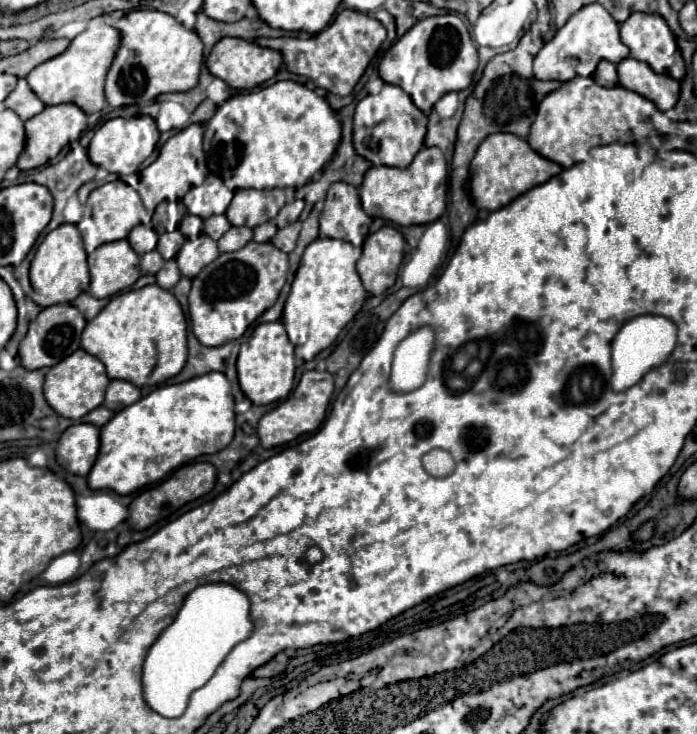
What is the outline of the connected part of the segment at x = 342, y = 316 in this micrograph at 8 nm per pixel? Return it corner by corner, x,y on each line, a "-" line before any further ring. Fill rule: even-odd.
318,237
304,251
282,315
286,333
296,349
296,357
312,361
322,349
336,341
344,325
362,309
366,291
356,273
358,257
360,251
352,243
326,237

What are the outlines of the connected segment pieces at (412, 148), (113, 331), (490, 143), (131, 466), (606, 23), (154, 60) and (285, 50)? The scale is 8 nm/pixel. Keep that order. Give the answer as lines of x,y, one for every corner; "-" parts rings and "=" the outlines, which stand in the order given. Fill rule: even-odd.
384,85
378,95
368,95
356,105
354,113
354,149
372,165
408,167
414,155
424,147
428,117
416,109
414,101
396,85
=
146,285
112,297
110,303
86,323
82,347
106,365
110,379
124,379
136,387
158,385
178,375
186,363
186,327
178,299
158,285
=
494,133
488,135
476,151
472,159
472,201
478,209
496,211
520,197
522,193
530,191
536,185
546,183
554,175
562,171
560,165
540,157
526,139
512,135
512,133
=
206,373
184,383
164,385
154,389
150,395
142,397
134,405
128,405
114,413
114,417
100,429
100,451
98,459
88,473
86,481
92,491
110,489
118,495
130,495
138,489
162,481
168,473
180,465
206,455
222,451
234,437
235,433
235,400
230,391
230,381
224,373
=
592,3
576,11
566,25
548,41
534,59
534,77
536,79
556,79
556,81
570,81
572,77
590,77
600,61
620,63
628,57
628,47
620,41
618,23
612,15
600,5
=
130,11
114,23
120,31
120,49
106,75
106,103
112,107
150,101
160,93
190,91
198,85
204,63
204,43
196,31
186,29
162,11
=
344,9
326,29
312,35
310,39
280,37
280,39
258,39
256,43
280,51
288,71
312,79
318,87
330,93
350,95
384,39
386,39
386,29
378,19
368,17
366,13
354,9

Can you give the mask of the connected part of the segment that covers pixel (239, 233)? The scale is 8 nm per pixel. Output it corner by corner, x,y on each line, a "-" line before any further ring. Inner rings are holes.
230,227
228,233
224,233
224,237
220,237
218,247
222,253
228,253
228,251
242,249
250,241
252,241
252,229
250,227

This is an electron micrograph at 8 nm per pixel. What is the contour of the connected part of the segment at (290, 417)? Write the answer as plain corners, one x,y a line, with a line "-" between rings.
306,371
300,377
300,383
292,391
292,395
286,401
282,401
276,409
268,411
260,419
260,423
258,423
260,445
264,449
272,449
272,447
290,443
290,441
298,439
304,433
314,433
322,425
322,421
326,417
326,409
330,405
333,392
334,379
328,371

